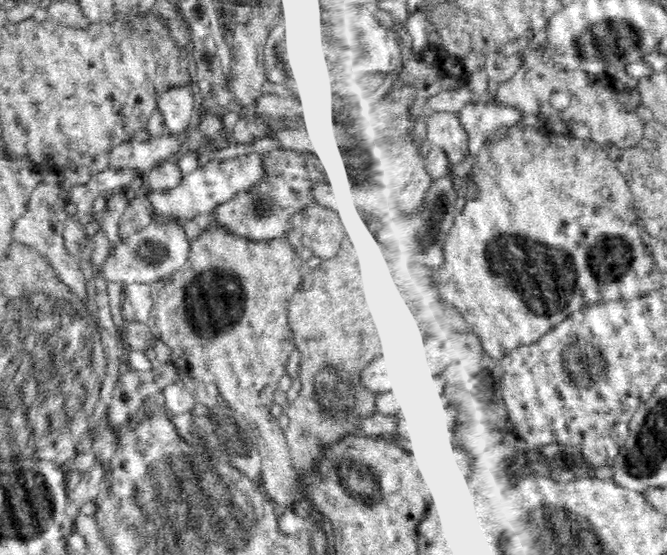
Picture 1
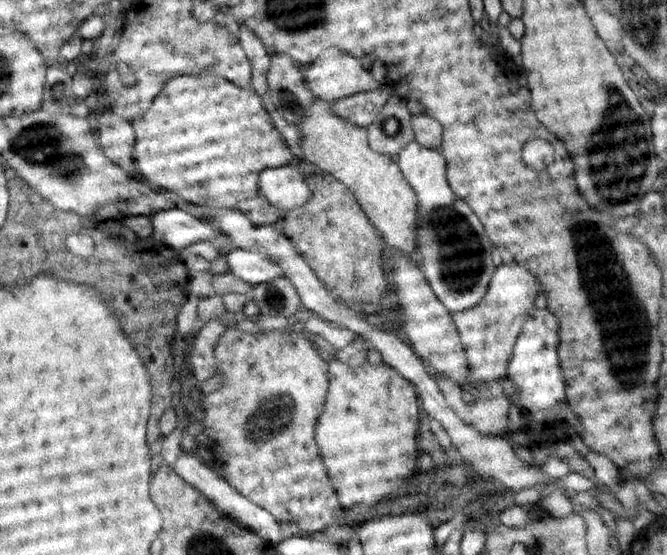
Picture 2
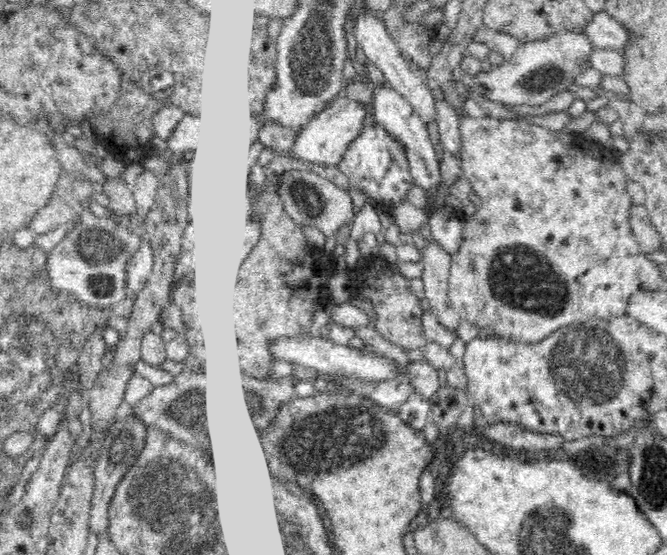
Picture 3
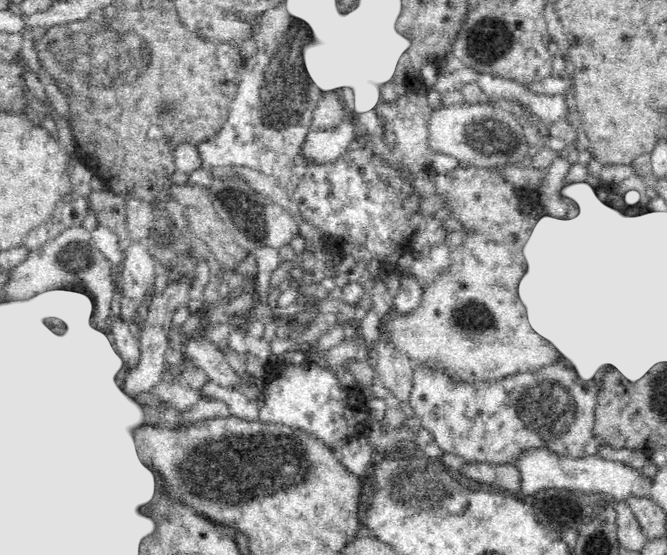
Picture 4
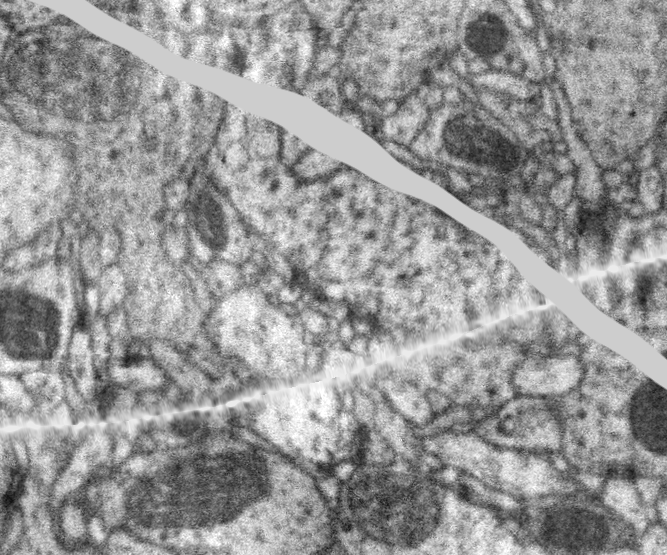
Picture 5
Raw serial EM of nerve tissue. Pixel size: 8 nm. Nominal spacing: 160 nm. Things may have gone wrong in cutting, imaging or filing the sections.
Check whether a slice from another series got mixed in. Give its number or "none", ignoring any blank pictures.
2

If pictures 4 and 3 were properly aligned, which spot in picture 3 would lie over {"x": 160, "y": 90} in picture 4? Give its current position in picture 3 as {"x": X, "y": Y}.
{"x": 149, "y": 66}

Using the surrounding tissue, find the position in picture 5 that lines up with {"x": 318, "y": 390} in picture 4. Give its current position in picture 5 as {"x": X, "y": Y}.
{"x": 308, "y": 414}

